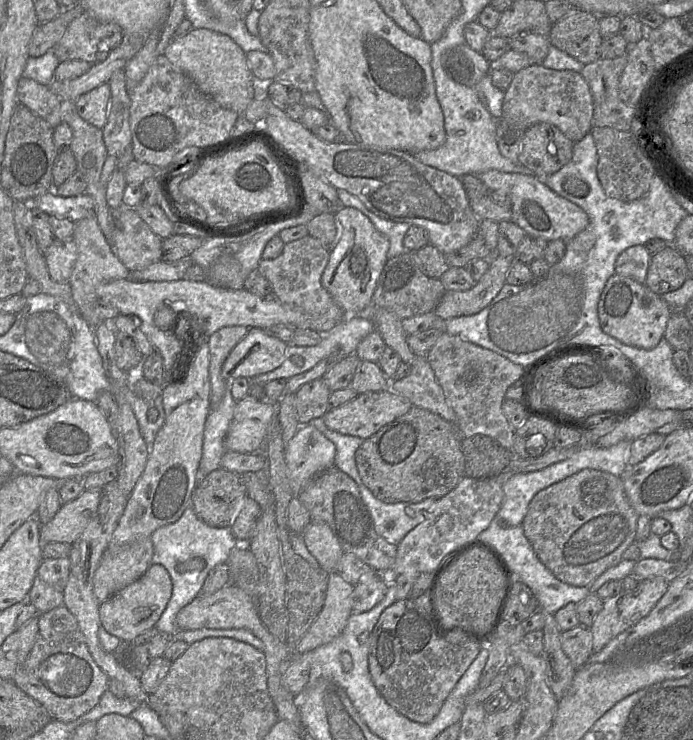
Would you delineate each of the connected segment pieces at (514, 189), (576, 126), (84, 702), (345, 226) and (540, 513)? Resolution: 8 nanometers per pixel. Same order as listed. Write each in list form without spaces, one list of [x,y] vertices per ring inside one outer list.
[[[488,170],[478,175],[491,191],[505,192],[511,200],[512,222],[526,234],[546,242],[561,239],[568,241],[583,231],[589,224],[587,213],[578,205],[555,193],[535,176],[521,173],[506,173]]]
[[[532,64],[513,74],[502,105],[503,116],[514,120],[522,127],[547,122],[557,126],[574,143],[592,129],[594,112],[591,90],[581,72],[549,69]]]
[[[63,605],[38,616],[39,631],[26,660],[18,667],[14,684],[62,722],[74,721],[93,709],[109,688],[109,677],[96,663],[74,615]]]
[[[340,207],[334,213],[338,222],[335,246],[322,274],[322,285],[348,315],[357,315],[370,307],[378,279],[388,260],[390,242],[371,220],[353,207]]]
[[[583,469],[535,494],[523,520],[523,531],[539,560],[558,580],[575,587],[589,587],[602,573],[616,566],[625,549],[635,542],[638,517],[626,497],[621,477]]]

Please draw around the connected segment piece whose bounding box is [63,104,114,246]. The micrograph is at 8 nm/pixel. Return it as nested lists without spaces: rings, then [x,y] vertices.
[[[72,104],[63,107],[63,120],[69,124],[73,131],[73,139],[70,149],[74,153],[79,169],[87,179],[86,194],[95,202],[95,217],[106,239],[113,245],[114,210],[109,206],[106,198],[106,184],[102,183],[101,172],[108,157],[107,148],[103,140],[103,131],[93,126],[79,116]]]

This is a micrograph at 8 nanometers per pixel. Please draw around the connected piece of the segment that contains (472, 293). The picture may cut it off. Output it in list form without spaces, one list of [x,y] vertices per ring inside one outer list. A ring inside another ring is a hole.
[[[494,255],[489,259],[490,266],[474,287],[465,291],[449,290],[433,310],[440,318],[477,314],[487,307],[506,283],[506,275],[515,257]]]

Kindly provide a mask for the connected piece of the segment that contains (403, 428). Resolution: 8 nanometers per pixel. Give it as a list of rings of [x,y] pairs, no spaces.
[[[412,407],[406,414],[398,417],[390,424],[381,428],[376,434],[364,439],[355,453],[356,466],[363,484],[372,492],[372,494],[384,503],[419,503],[426,499],[440,499],[452,491],[460,480],[465,476],[465,460],[461,447],[462,437],[455,425],[443,419],[441,416],[428,410]]]

